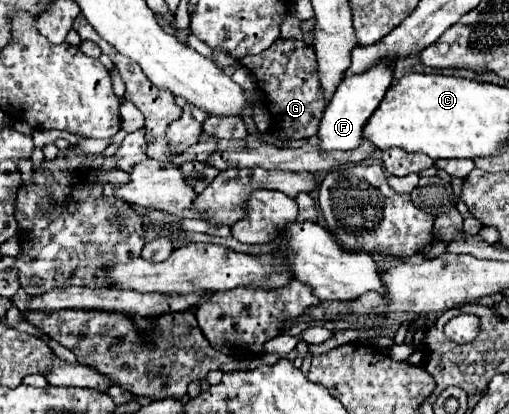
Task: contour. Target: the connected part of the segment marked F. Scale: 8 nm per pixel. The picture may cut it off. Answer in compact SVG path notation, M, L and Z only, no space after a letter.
M374 68L374 72L366 72L366 76L350 76L350 80L342 80L324 110L318 138L320 150L334 152L334 150L354 150L364 140L364 124L372 116L372 112L382 102L388 86L392 82L392 68Z

